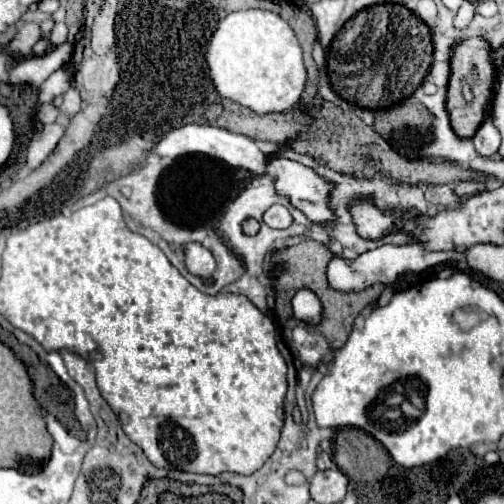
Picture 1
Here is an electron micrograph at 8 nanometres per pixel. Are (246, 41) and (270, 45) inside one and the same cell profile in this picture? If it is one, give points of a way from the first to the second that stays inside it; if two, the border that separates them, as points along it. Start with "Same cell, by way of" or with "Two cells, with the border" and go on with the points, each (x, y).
Same cell, by way of (258, 48)

